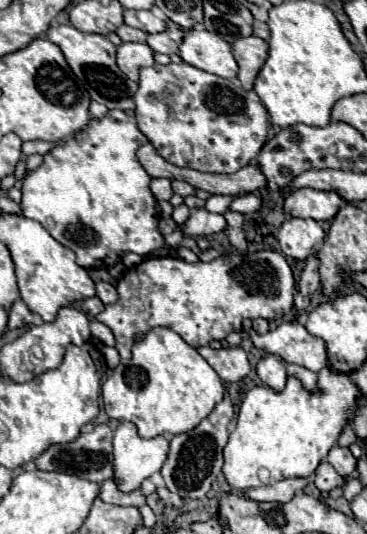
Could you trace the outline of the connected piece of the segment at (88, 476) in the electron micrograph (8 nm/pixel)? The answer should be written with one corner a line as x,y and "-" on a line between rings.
96,424
90,432
80,434
74,442
50,446
44,454
36,458
36,466
40,470
76,474
78,478
84,478
90,482
108,480
112,478
112,430
106,424

